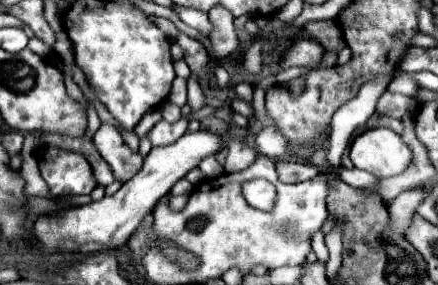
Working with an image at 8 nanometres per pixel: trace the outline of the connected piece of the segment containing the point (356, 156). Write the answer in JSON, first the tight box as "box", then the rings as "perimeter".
{"box":[351,128,411,178],"perimeter":[[[373,128],[359,134],[351,144],[355,168],[371,172],[375,178],[401,174],[411,162],[411,150],[401,136],[389,128]]]}

